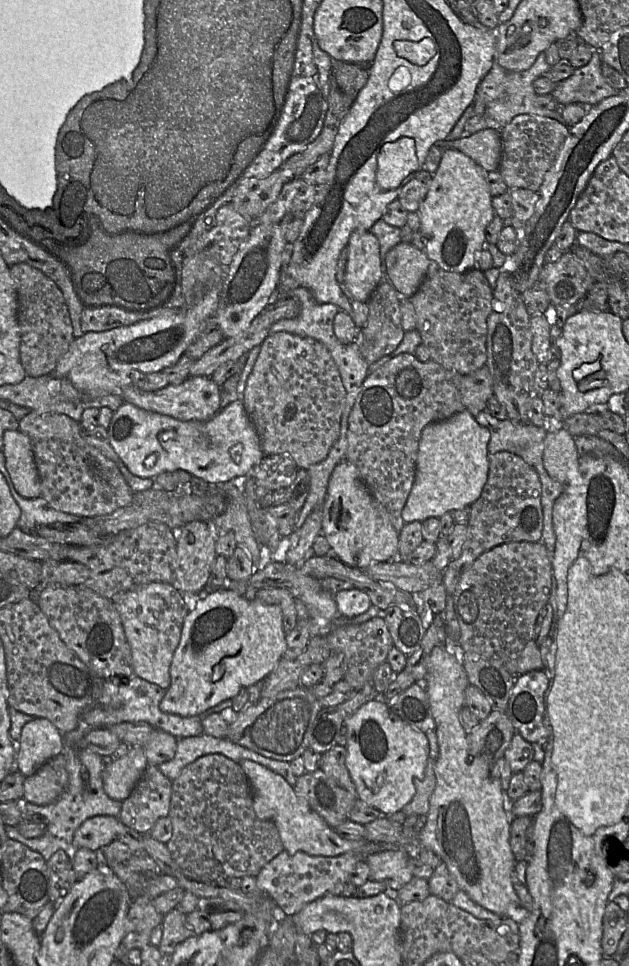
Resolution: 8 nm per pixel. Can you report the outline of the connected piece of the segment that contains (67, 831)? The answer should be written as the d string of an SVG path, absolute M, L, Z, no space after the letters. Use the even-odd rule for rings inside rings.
M80 748L78 758L75 759L70 773L69 782L65 791L51 804L32 805L24 798L17 800L22 819L36 823L44 823L47 828L45 833L36 838L23 836L16 826L6 826L8 838L17 840L30 849L39 852L47 861L58 850L64 850L70 856L78 849L73 844L76 830L87 819L94 816L118 817L121 810L121 802L113 800L104 791L103 787L104 762L102 757L90 749ZM41 821L41 822L40 822Z

